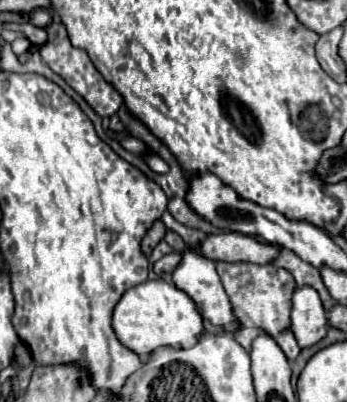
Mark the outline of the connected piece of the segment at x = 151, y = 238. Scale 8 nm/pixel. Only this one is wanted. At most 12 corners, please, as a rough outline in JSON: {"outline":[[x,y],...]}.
{"outline":[[156,220],[142,240],[144,256],[150,256],[154,246],[166,234],[164,222]]}

